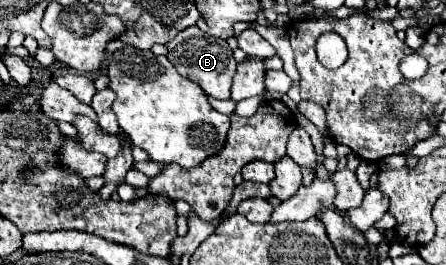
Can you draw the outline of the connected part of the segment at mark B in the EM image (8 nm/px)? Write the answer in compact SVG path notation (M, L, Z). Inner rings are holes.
M193 25L193 27L187 27L185 31L181 31L179 35L175 35L167 43L167 49L169 49L167 59L173 63L173 67L181 75L185 75L193 83L197 83L207 95L211 95L215 99L229 99L231 79L235 75L237 63L233 59L233 51L229 49L225 39L217 39L213 35L207 35L197 25Z

